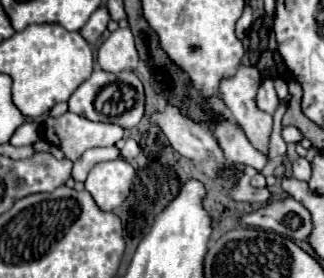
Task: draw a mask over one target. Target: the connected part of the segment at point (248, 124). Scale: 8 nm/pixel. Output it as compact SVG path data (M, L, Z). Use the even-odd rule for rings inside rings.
M239 66L237 72L219 82L219 94L233 114L233 120L241 126L249 142L267 154L273 118L261 112L255 104L257 90L261 86L261 74L255 66Z

